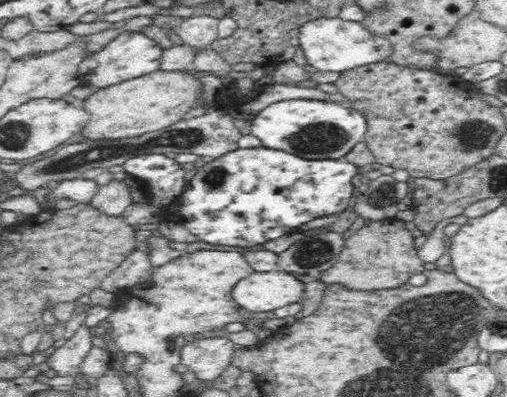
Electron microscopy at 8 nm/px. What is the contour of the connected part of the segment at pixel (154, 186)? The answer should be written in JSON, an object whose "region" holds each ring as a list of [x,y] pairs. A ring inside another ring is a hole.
{"region":[[[162,154],[152,155],[138,155],[128,158],[123,163],[124,171],[135,178],[144,179],[148,183],[148,189],[150,190],[150,197],[147,202],[152,203],[154,206],[163,207],[171,204],[178,195],[180,195],[184,187],[184,175],[186,170],[182,168],[175,159],[168,158]]]}

